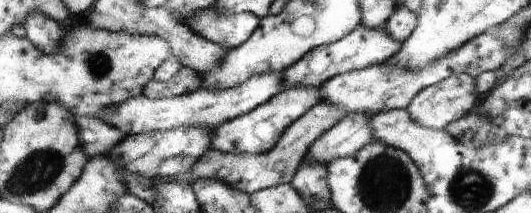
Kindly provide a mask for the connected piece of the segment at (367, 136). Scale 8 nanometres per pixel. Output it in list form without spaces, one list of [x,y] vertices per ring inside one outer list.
[[[348,113],[344,119],[325,132],[319,140],[311,145],[308,155],[304,158],[307,163],[326,165],[337,157],[353,157],[365,149],[372,139],[372,129],[369,129],[369,115]]]

